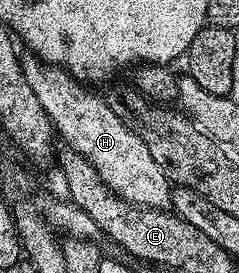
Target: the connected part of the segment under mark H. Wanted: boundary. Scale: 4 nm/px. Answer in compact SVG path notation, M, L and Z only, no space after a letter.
M25 54L20 60L22 73L50 117L55 134L64 138L64 147L86 157L98 177L120 199L136 207L164 209L170 203L170 175L158 165L157 152L146 149L146 141L128 127L107 98L99 99L87 86L73 79L62 67L43 63L37 55Z

